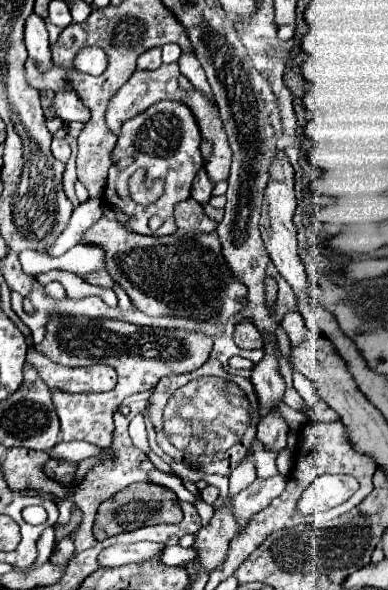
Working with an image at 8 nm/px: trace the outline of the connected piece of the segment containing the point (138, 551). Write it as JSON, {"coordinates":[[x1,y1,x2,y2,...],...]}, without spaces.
{"coordinates":[[143,541,143,543,133,543,133,545,115,545,105,549,99,555,101,565,125,565,125,563,141,563,149,561,155,555,159,555,165,549,165,543,155,543,155,541]]}

